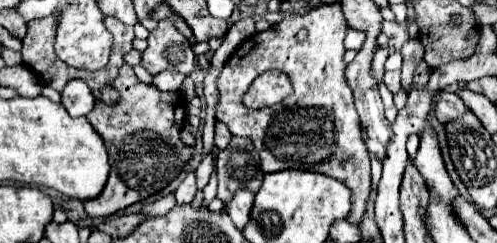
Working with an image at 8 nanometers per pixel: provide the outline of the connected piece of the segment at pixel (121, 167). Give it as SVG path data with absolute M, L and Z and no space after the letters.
M123 65L119 69L119 75L111 83L111 87L121 93L121 101L115 107L109 107L101 99L97 99L95 109L87 115L93 129L105 139L111 163L109 181L99 199L83 203L85 211L91 217L109 217L137 201L147 199L149 195L163 191L193 157L193 147L181 141L181 131L185 123L185 101L179 91L165 93L159 91L155 85L139 81L131 65Z

